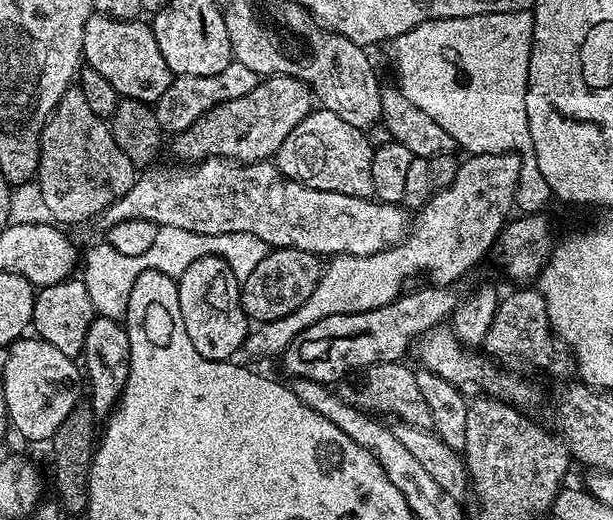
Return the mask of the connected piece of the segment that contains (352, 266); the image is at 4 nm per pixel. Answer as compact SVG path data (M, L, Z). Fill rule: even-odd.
M516 152L472 154L461 160L459 174L451 186L434 191L425 207L416 213L405 237L394 246L370 256L343 254L324 265L311 296L297 310L277 321L258 323L245 339L244 351L253 356L280 357L307 326L331 314L351 314L387 306L402 295L408 280L429 272L434 285L453 286L485 255L490 255L501 229L515 208L517 185L522 183L522 157ZM509 211L511 213L509 213ZM402 287L402 288L401 288Z

